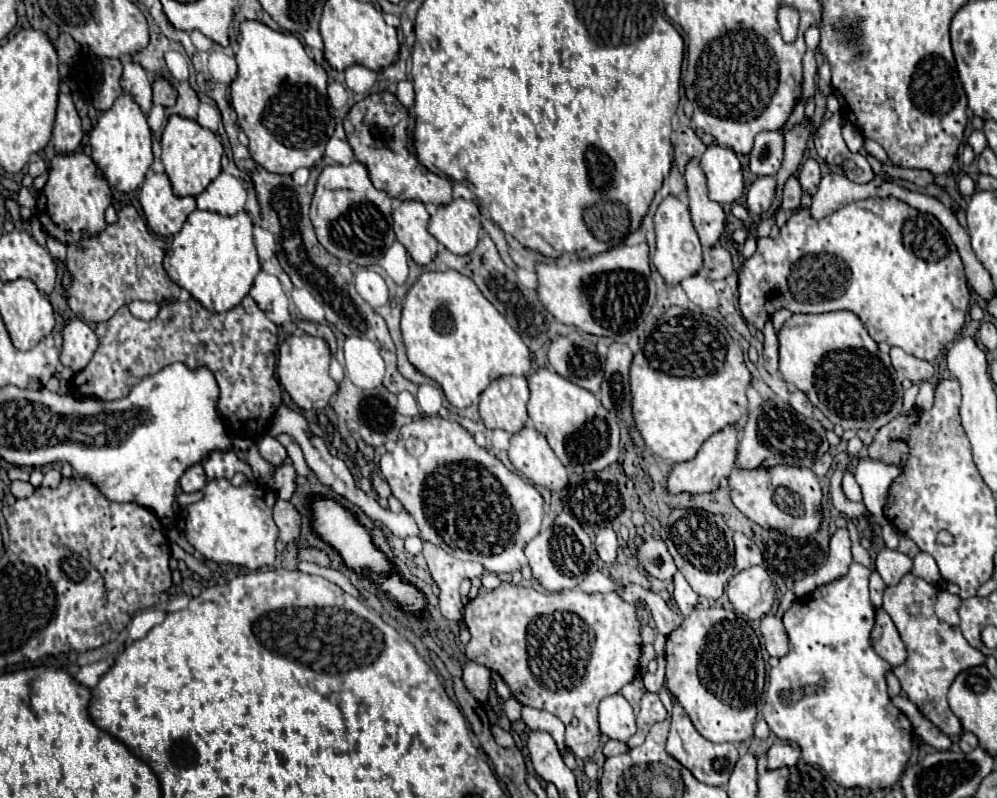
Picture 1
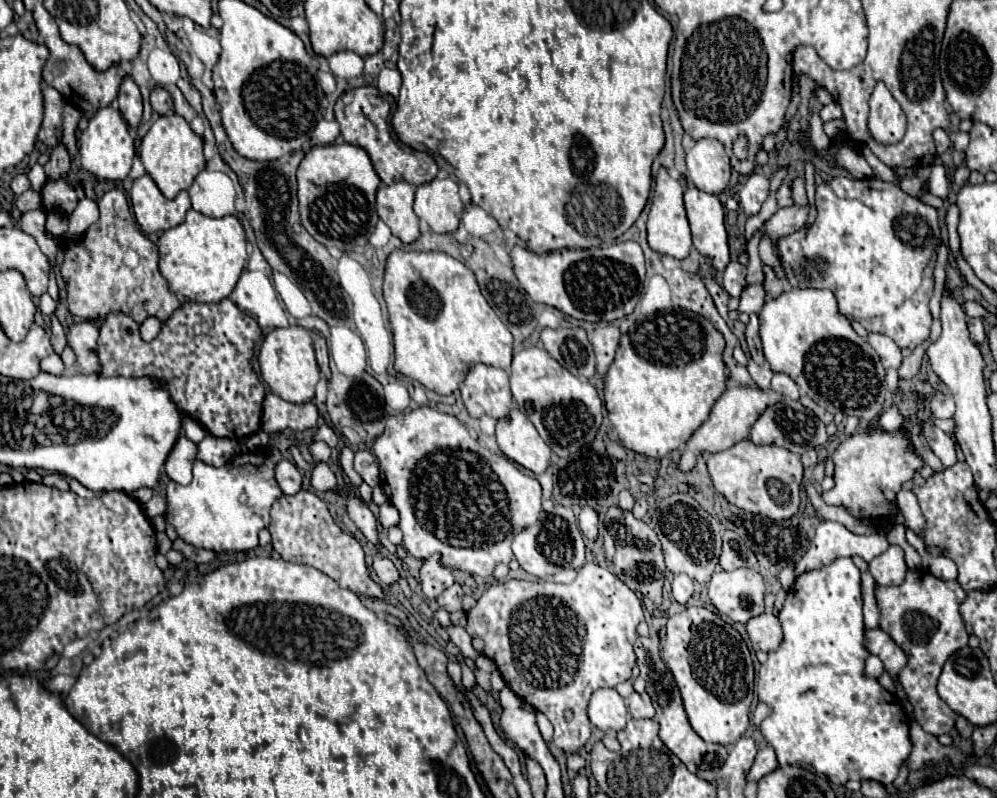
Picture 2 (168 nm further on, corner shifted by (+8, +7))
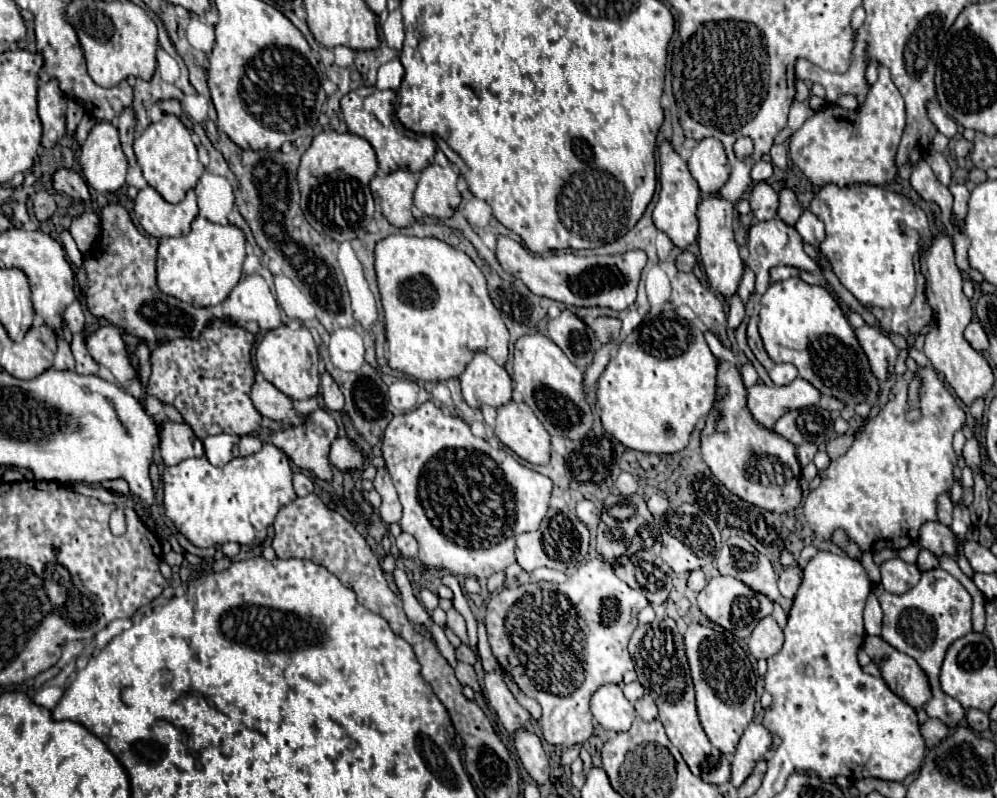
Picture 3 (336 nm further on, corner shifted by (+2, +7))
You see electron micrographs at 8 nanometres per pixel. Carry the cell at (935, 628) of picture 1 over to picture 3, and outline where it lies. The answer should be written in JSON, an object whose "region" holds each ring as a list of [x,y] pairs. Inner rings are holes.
{"region":[[[941,568],[923,572],[917,586],[913,586],[905,594],[899,594],[899,596],[891,594],[885,588],[881,588],[881,584],[877,584],[873,592],[877,594],[883,608],[881,638],[889,642],[893,648],[915,658],[915,662],[921,666],[921,670],[929,678],[933,698],[925,704],[925,712],[929,714],[929,718],[937,718],[945,726],[955,728],[959,720],[965,718],[965,708],[941,690],[939,672],[941,672],[941,664],[943,664],[947,648],[955,640],[965,636],[965,632],[971,632],[971,604],[973,604],[971,594],[965,590],[965,586],[957,578],[953,578],[949,572]]]}

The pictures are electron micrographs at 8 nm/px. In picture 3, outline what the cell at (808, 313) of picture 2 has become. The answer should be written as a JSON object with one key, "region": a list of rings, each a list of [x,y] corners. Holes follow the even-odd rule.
{"region":[[[797,276],[771,284],[761,296],[759,318],[759,334],[775,364],[795,364],[803,380],[813,384],[821,394],[845,404],[873,404],[877,400],[881,382],[873,376],[851,324],[825,288],[811,286]]]}

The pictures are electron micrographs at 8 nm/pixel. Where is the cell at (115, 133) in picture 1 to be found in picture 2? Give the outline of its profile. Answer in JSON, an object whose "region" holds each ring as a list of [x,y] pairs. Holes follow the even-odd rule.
{"region":[[[111,106],[101,108],[89,120],[87,130],[79,138],[79,150],[81,150],[81,166],[89,170],[93,176],[97,176],[99,180],[109,180],[109,182],[125,180],[135,156],[135,146],[133,146],[133,138],[129,134],[127,122]]]}

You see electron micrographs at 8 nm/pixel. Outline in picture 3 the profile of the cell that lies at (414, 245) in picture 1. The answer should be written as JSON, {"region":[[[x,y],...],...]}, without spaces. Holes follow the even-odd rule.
{"region":[[[397,170],[383,178],[375,176],[371,180],[371,192],[375,204],[381,208],[381,214],[395,228],[409,228],[415,222],[415,216],[411,212],[415,186],[417,178],[409,170]]]}

